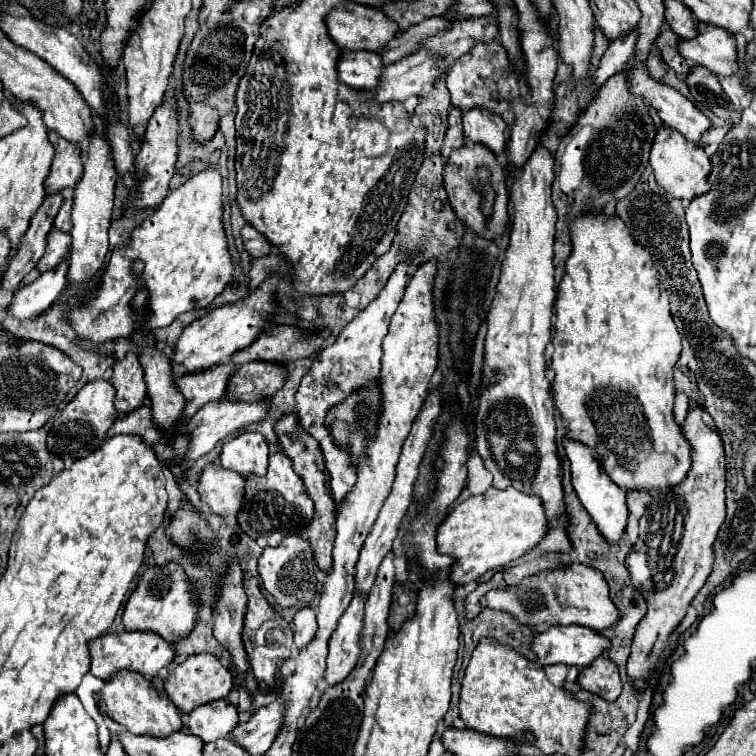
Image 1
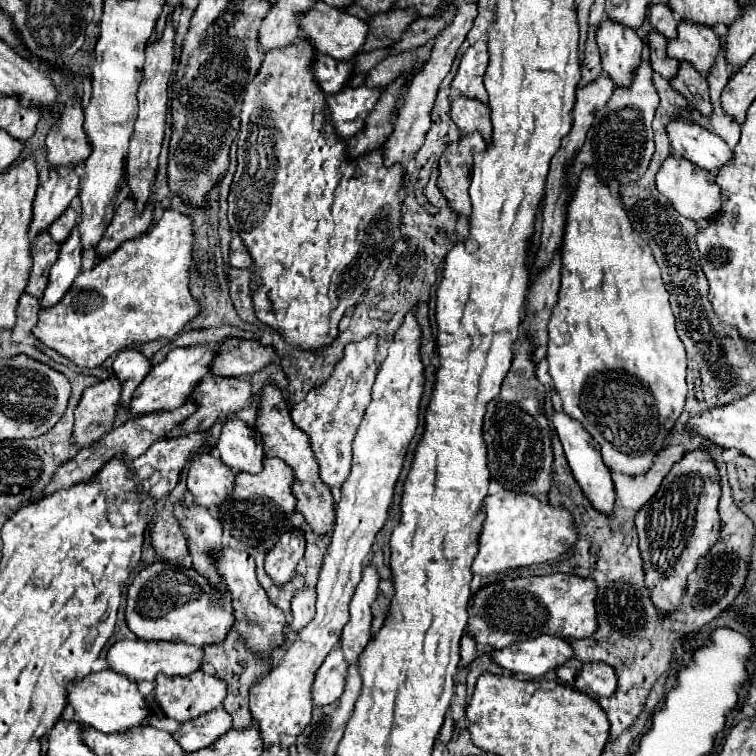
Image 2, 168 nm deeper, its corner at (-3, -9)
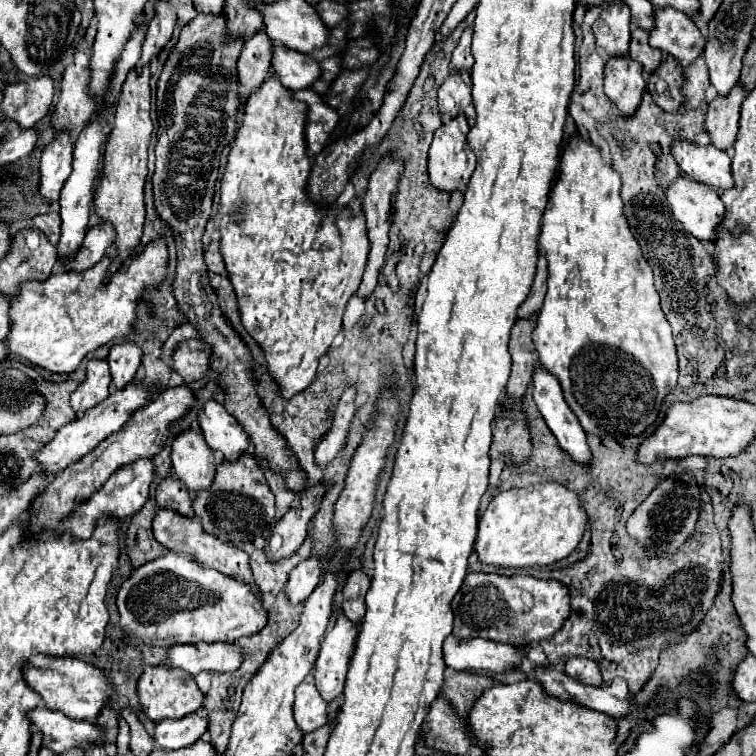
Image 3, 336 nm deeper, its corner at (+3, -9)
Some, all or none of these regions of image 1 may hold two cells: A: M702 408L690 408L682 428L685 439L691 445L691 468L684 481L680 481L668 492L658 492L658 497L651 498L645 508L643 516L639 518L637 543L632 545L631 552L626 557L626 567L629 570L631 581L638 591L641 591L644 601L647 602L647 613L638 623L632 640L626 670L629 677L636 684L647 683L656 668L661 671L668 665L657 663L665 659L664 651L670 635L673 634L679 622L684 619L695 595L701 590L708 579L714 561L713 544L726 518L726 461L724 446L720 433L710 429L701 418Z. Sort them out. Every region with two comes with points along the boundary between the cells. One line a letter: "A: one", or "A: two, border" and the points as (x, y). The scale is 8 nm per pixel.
A: one

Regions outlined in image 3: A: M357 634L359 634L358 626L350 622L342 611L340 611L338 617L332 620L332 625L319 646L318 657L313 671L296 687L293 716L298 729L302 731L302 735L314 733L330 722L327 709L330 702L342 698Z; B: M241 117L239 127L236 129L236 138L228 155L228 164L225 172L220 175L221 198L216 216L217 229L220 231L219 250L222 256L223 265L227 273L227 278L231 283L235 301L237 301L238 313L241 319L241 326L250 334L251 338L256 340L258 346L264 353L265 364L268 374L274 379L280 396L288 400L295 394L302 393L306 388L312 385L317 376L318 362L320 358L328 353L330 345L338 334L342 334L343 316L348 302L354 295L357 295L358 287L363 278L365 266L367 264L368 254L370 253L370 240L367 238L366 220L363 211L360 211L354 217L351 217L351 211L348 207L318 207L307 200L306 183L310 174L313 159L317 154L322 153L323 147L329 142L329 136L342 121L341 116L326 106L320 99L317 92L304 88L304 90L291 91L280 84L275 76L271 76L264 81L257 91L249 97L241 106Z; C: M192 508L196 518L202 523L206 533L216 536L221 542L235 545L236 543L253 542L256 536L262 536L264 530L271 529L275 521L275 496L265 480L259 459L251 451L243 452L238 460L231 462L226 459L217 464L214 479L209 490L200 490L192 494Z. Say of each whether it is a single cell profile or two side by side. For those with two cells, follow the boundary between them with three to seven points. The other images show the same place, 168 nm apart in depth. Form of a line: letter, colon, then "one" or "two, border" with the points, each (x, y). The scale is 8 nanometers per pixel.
A: two, border (312, 672), (313, 684), (319, 695), (328, 704)
B: two, border (293, 91), (291, 96), (301, 101), (306, 107), (303, 135), (306, 153), (312, 159)
C: one

